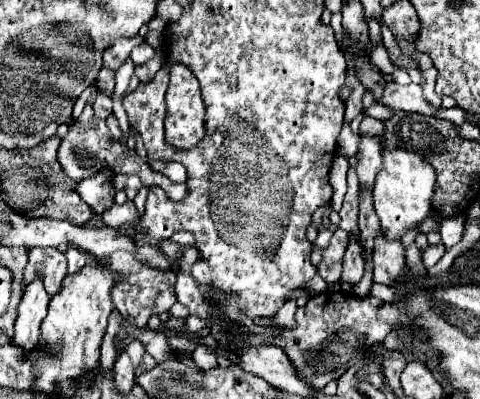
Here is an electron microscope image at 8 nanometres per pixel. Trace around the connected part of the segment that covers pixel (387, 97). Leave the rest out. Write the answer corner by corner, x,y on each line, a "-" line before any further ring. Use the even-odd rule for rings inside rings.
387,83
379,103
387,105
389,109
401,109
401,111
409,111
409,113
421,113
421,115
437,113
437,109
433,109
425,103
421,87
415,83
409,83
409,85

